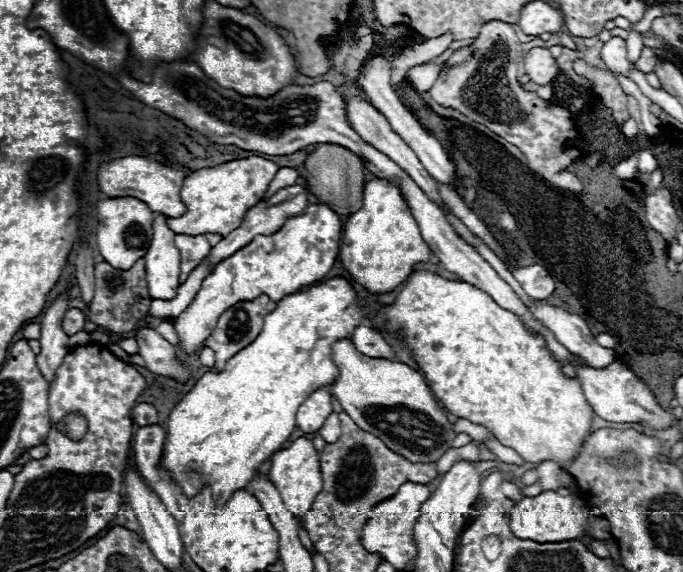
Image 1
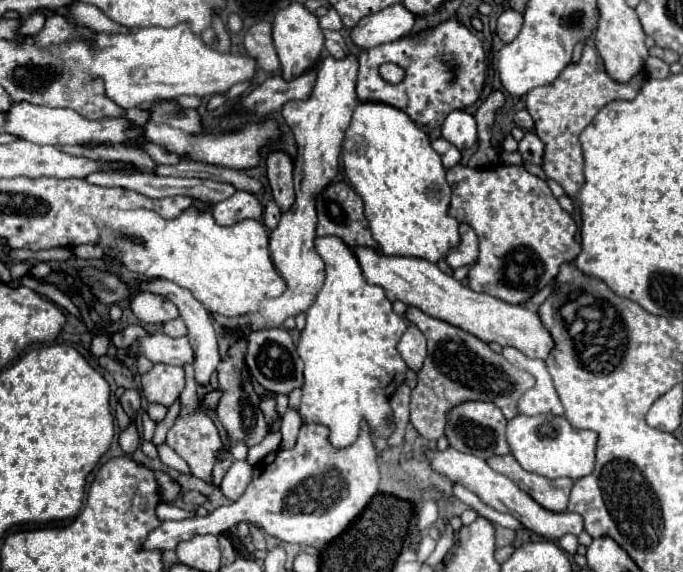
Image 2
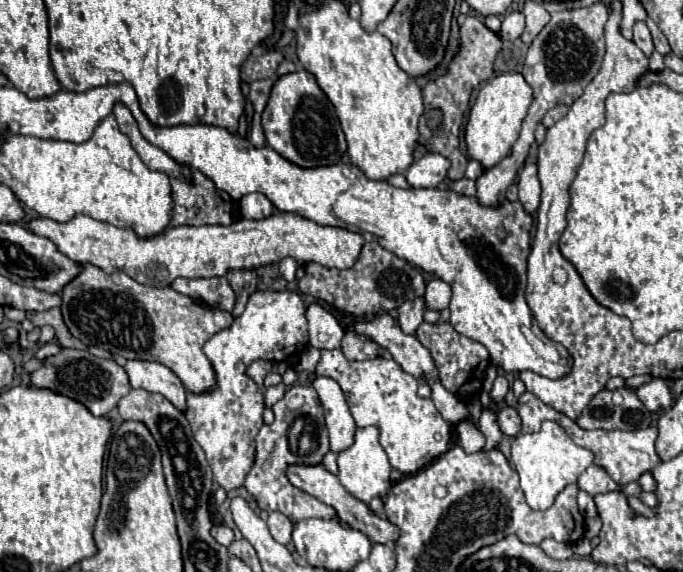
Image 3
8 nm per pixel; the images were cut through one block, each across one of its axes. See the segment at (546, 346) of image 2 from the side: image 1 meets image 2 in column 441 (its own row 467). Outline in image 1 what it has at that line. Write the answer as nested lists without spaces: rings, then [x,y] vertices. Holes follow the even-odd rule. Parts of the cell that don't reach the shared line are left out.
[[[298,438],[298,440],[294,440],[288,448],[278,450],[278,452],[272,456],[272,464],[270,464],[268,478],[270,478],[270,482],[274,482],[274,486],[278,488],[284,506],[286,506],[294,516],[302,518],[302,516],[310,510],[310,506],[312,506],[316,494],[322,490],[320,458],[318,458],[318,452],[316,452],[314,444],[312,444],[308,438]]]

